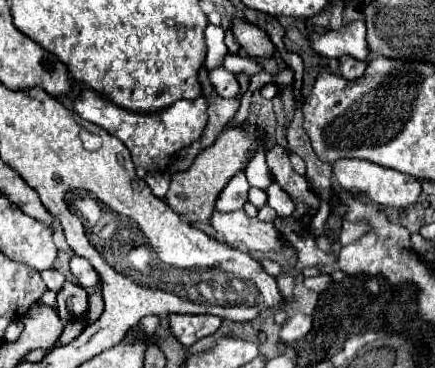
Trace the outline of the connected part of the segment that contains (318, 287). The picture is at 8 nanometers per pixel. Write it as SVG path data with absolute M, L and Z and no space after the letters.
M329 275L305 277L303 283L308 289L321 293L330 285L331 277Z

